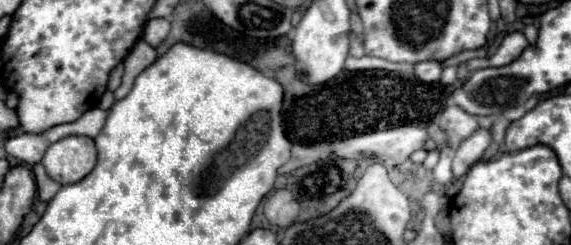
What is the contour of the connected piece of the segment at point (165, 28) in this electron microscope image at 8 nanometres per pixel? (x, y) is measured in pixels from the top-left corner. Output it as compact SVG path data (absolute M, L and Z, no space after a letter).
M156 18L156 20L150 20L146 24L142 40L148 42L152 48L158 48L166 40L168 32L170 32L170 22L164 20L164 18Z

